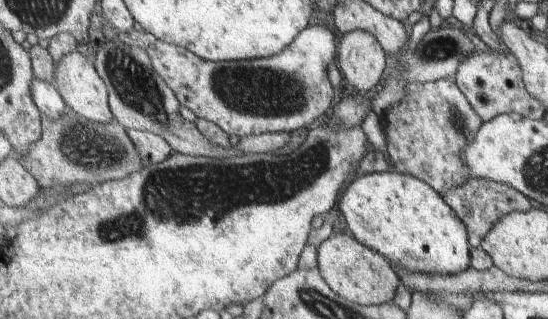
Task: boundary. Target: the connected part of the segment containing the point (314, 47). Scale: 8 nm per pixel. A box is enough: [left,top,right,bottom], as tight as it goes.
[103,18,339,140]

